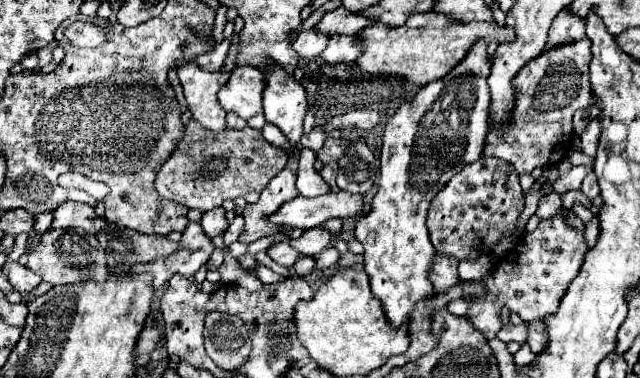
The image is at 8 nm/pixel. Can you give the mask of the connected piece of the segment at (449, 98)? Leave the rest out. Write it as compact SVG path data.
M478 40L478 42L468 50L466 58L462 58L462 62L460 62L454 70L450 70L450 74L446 74L446 78L440 78L438 82L430 82L430 84L426 84L426 86L424 86L424 88L412 98L412 102L404 102L404 104L396 110L396 114L388 120L388 124L386 124L386 128L384 128L382 148L380 148L380 184L378 184L378 192L376 192L376 196L374 196L374 200L372 200L370 210L368 210L368 212L356 222L356 230L354 230L354 234L356 234L356 238L358 238L358 240L362 242L362 246L364 246L364 272L370 276L370 288L372 288L372 294L374 294L374 298L380 300L382 310L384 310L384 314L386 314L386 320L388 320L390 326L394 326L394 328L406 326L406 324L412 320L410 314L412 314L414 306L416 306L418 302L430 300L430 298L434 296L434 286L432 286L428 274L430 274L430 266L432 266L432 262L434 262L434 254L436 254L436 250L434 250L434 246L432 246L432 242L430 242L430 234L428 234L428 226L426 226L428 208L430 208L432 198L434 198L434 196L436 196L436 194L448 184L448 180L450 180L454 174L458 174L458 172L462 170L462 166L476 162L476 160L480 158L480 154L482 154L482 148L484 148L482 142L486 140L486 134L488 134L488 104L490 104L490 90L488 90L488 84L486 84L488 74L490 74L488 42Z

